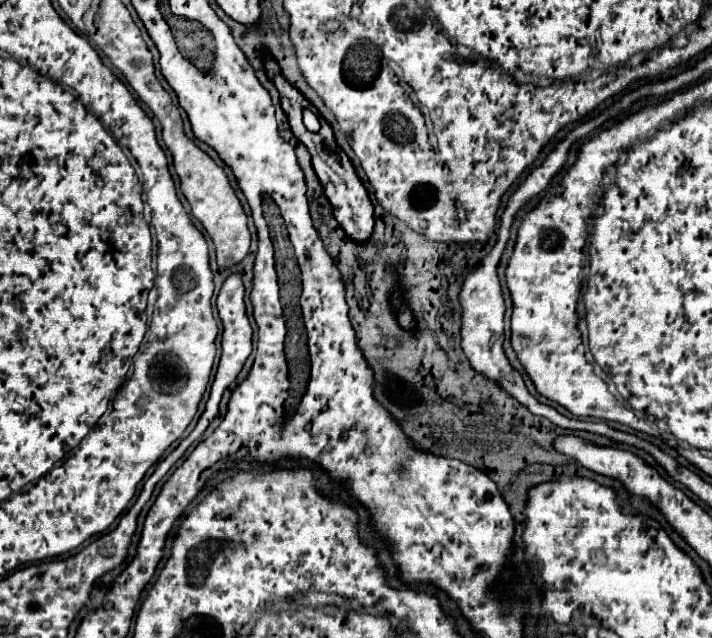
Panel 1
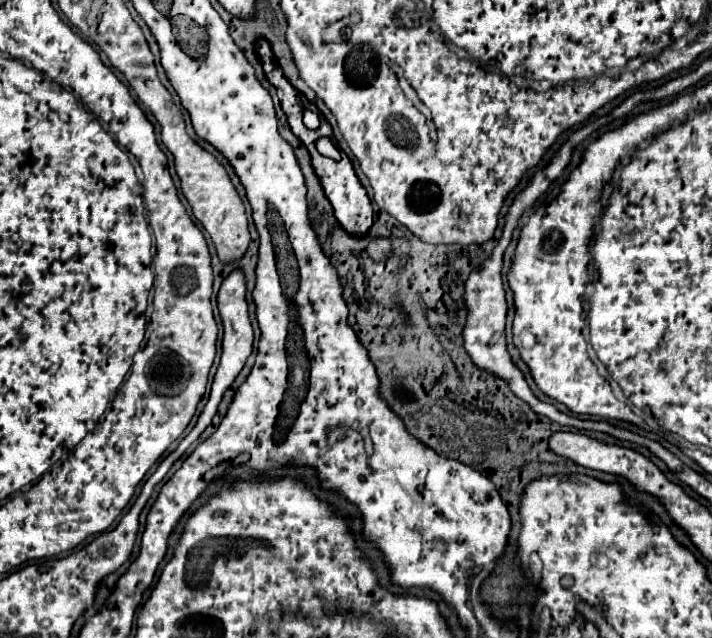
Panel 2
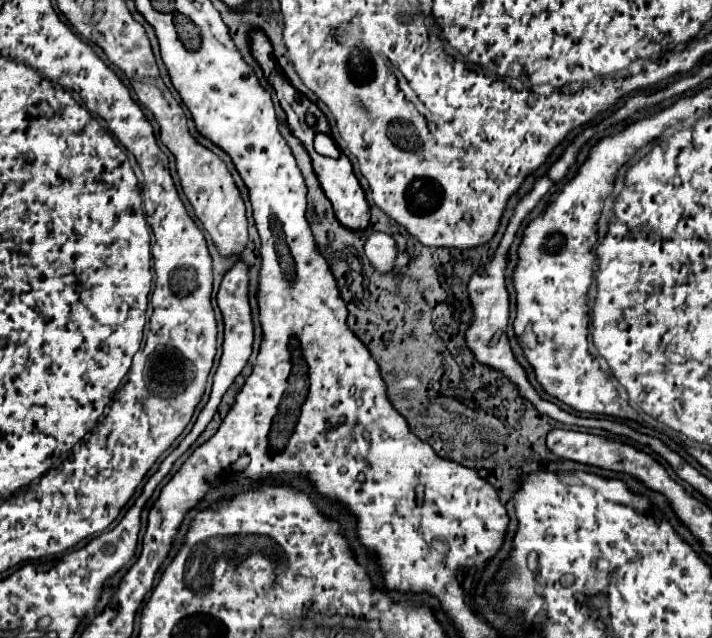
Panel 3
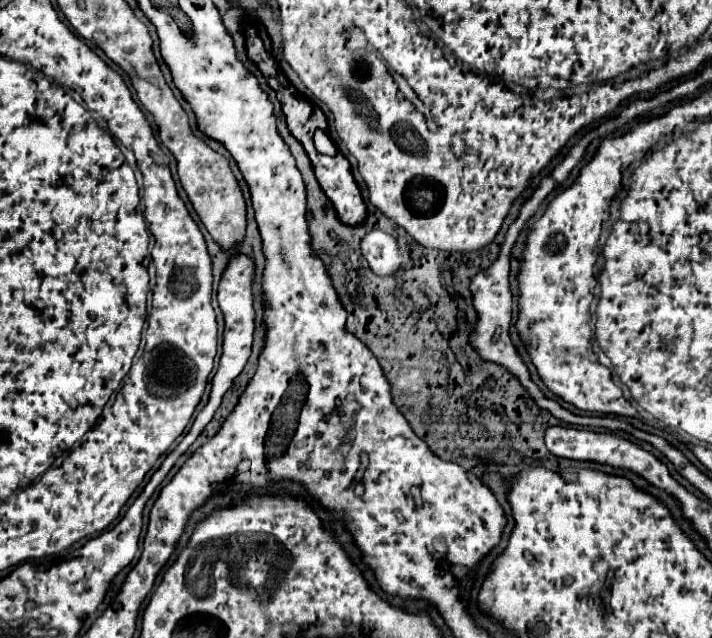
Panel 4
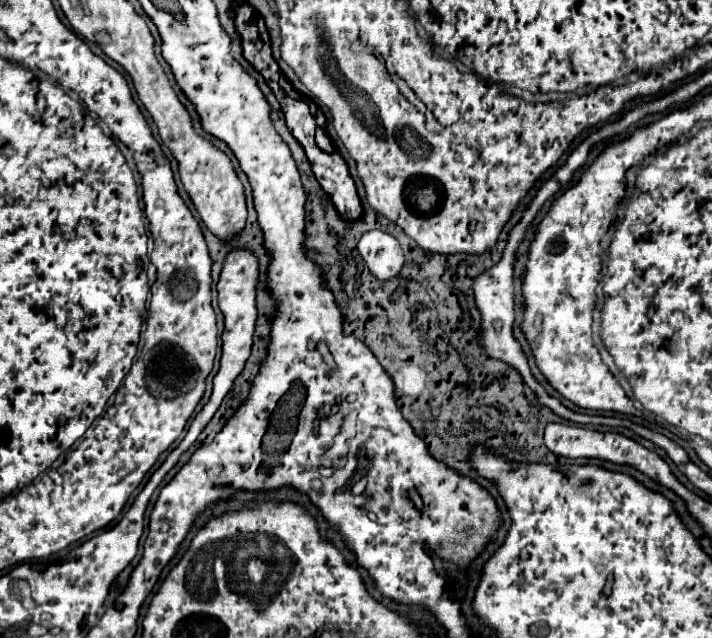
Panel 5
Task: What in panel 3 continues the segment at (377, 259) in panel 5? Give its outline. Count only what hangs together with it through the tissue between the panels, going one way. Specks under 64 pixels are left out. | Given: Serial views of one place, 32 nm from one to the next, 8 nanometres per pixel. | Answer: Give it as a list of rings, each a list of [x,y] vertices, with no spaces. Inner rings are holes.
[[[372,232],[368,234],[364,242],[364,254],[368,256],[370,264],[380,272],[390,272],[396,266],[398,250],[392,236],[384,232]]]

